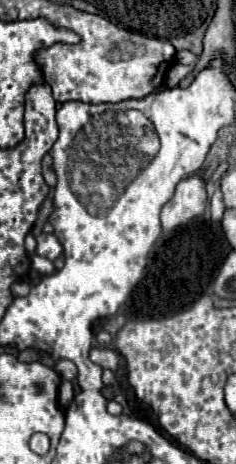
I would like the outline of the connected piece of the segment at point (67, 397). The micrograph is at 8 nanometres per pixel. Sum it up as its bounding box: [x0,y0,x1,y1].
[59,380,73,408]

